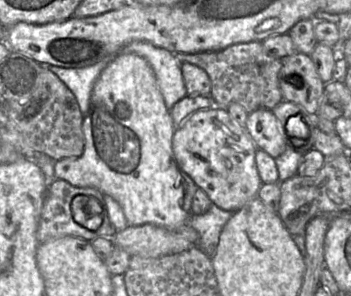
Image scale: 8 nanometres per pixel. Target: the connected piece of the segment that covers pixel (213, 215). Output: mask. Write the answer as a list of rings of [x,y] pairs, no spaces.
[[[212,203],[209,210],[201,215],[192,214],[187,222],[200,237],[199,249],[205,254],[213,255],[219,243],[219,237],[225,224],[234,212],[223,210]]]

